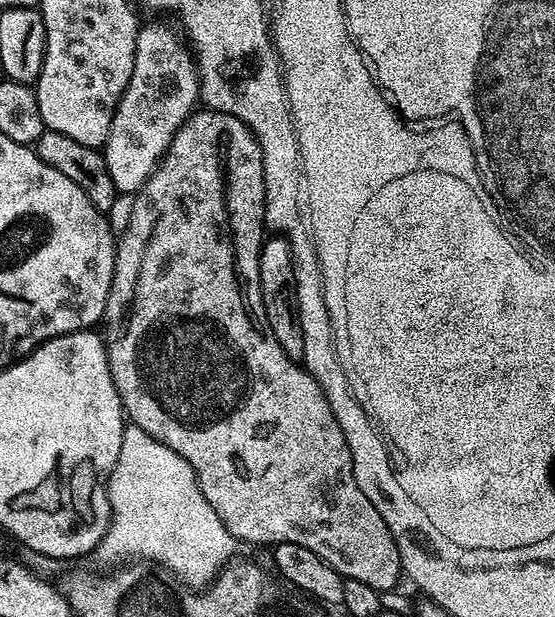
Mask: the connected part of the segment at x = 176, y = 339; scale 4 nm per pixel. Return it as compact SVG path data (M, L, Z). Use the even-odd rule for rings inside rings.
M209 110L195 111L180 126L180 130L176 130L168 150L162 155L162 161L133 200L130 221L127 222L126 229L120 232L120 239L116 244L112 286L104 317L108 366L112 370L112 382L116 382L116 390L120 394L125 419L140 426L140 430L145 430L147 434L152 434L156 442L164 442L168 450L176 450L176 454L180 454L180 458L184 458L184 462L192 466L192 470L198 476L198 484L202 488L204 498L208 498L220 522L224 522L224 526L237 540L241 540L243 545L273 546L284 542L296 542L296 546L308 546L312 554L320 554L324 562L331 564L347 580L364 582L380 593L397 589L398 579L401 581L404 576L400 550L384 518L376 514L376 506L372 506L372 502L368 502L368 498L360 494L360 486L356 486L356 478L352 474L352 454L348 454L348 442L344 442L340 422L336 422L336 417L332 415L332 406L328 406L328 398L324 398L320 382L316 382L316 378L312 378L312 374L308 374L308 370L303 368L301 363L284 354L264 314L264 302L260 294L260 250L266 222L264 166L262 151L252 130L248 130L248 126L244 126L244 122L240 122L240 118L232 114Z

